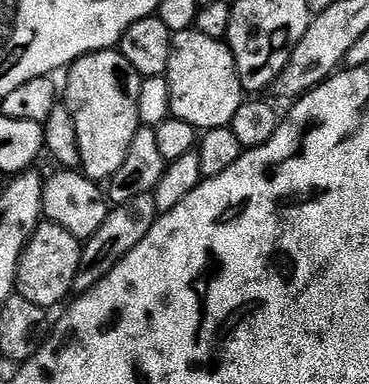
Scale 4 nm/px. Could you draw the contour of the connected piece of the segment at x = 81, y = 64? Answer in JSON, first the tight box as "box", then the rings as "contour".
{"box":[65,50,144,182],"contour":[[[91,50],[70,65],[65,84],[65,103],[71,111],[73,126],[77,130],[79,142],[79,163],[84,176],[96,182],[110,181],[117,170],[121,170],[121,162],[125,162],[125,154],[129,154],[129,146],[140,128],[137,98],[141,94],[144,77],[118,50]]]}

